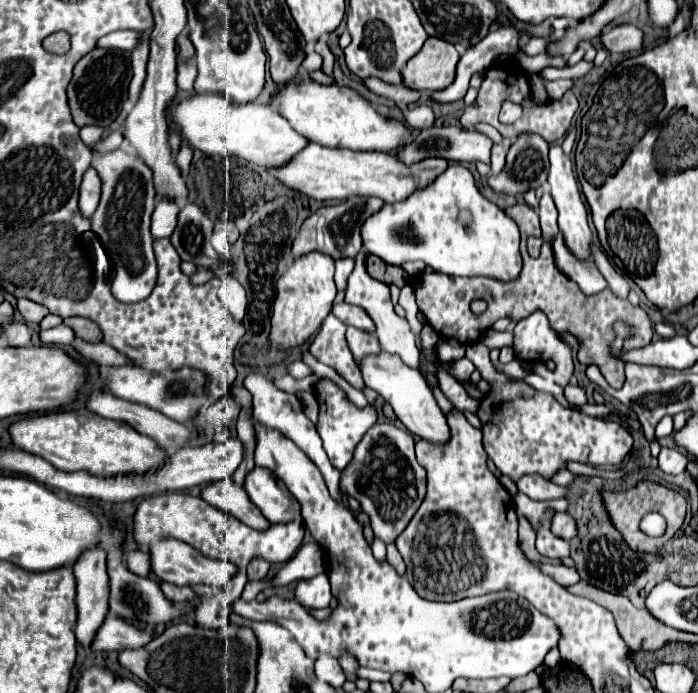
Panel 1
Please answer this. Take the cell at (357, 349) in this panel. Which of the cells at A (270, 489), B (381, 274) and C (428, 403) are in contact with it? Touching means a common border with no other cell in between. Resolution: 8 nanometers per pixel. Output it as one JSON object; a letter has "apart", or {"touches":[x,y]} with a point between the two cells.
{"A":"apart","B":"apart","C":{"touches":[368,354]}}

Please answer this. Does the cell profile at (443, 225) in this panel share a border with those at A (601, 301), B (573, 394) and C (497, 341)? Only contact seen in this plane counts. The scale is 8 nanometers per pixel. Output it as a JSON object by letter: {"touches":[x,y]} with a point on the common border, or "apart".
{"A":{"touches":[492,277]},"B":"apart","C":"apart"}

